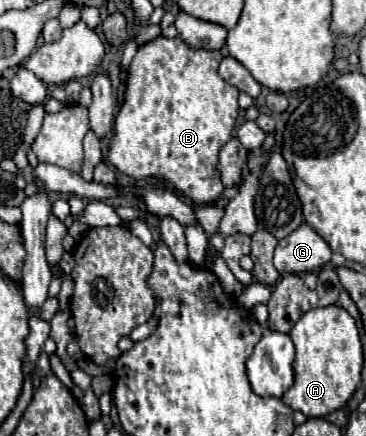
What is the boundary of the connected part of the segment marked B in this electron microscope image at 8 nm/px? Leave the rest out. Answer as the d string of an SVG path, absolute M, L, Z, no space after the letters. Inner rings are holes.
M160 35L144 43L128 67L124 105L114 119L116 133L112 137L108 161L136 181L148 177L168 181L200 207L214 203L224 191L218 171L218 151L232 139L232 129L240 109L238 89L218 75L220 61L220 51L192 51L180 37L166 39Z

